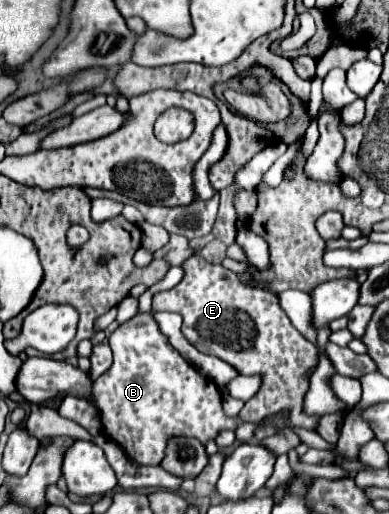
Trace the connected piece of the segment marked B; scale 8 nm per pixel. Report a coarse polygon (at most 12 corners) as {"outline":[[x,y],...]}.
{"outline":[[137,313],[93,381],[103,433],[139,465],[173,435],[235,429],[221,393]]}

